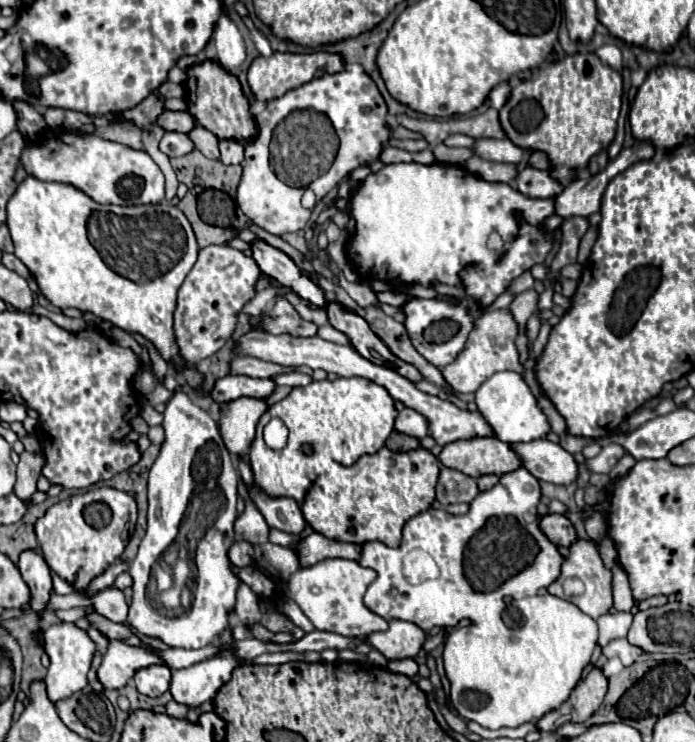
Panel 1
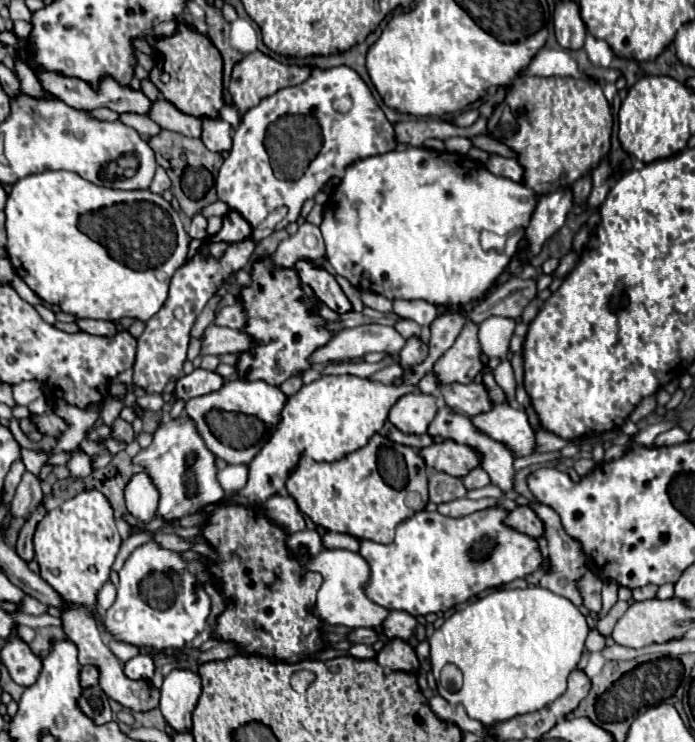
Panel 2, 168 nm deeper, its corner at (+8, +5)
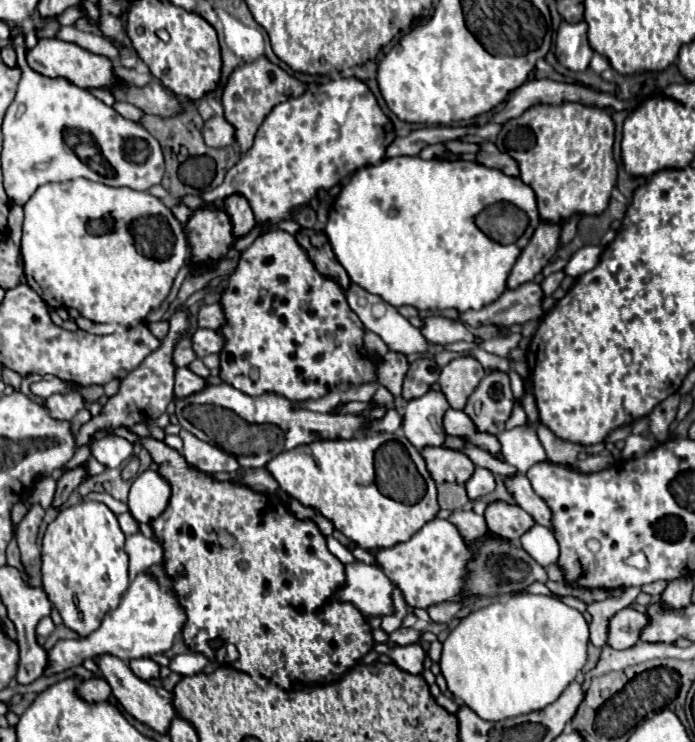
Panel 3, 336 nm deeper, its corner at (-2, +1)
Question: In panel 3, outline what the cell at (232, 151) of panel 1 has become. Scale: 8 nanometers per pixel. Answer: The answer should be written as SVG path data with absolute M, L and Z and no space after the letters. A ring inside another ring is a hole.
M212 116L204 122L202 136L208 146L224 148L234 142L234 128L232 124L228 124L228 120L224 120L224 116Z

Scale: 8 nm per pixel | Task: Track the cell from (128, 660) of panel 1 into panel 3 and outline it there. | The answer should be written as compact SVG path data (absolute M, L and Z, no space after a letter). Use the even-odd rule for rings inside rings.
M92 678L92 680L82 680L76 688L78 696L86 702L104 702L110 698L112 690L104 678Z

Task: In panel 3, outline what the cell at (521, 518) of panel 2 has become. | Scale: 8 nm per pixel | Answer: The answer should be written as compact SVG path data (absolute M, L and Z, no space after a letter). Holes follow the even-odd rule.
M502 500L488 504L484 510L484 520L496 536L508 538L512 542L516 542L534 524L532 516L528 516L520 506Z

